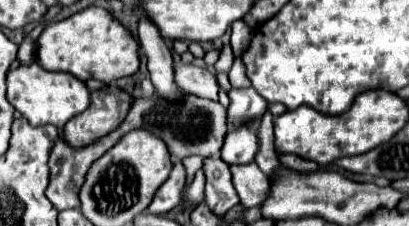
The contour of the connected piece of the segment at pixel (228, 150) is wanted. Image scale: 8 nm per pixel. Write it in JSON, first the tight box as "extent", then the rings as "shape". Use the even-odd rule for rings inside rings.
{"extent":[222,125,260,165],"shape":[[[242,125],[226,135],[226,141],[222,147],[222,159],[228,165],[250,163],[250,161],[254,161],[258,149],[260,149],[258,131],[254,127]]]}

